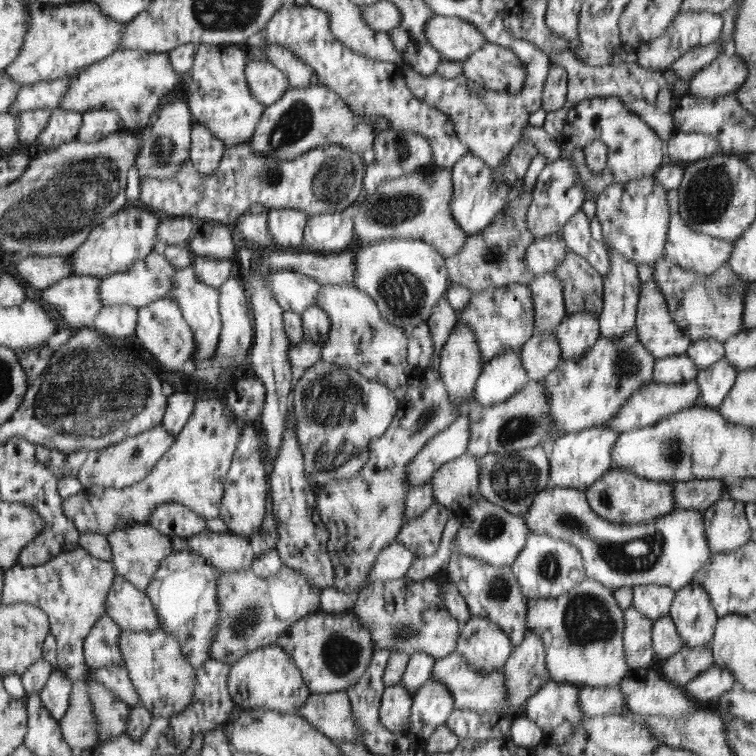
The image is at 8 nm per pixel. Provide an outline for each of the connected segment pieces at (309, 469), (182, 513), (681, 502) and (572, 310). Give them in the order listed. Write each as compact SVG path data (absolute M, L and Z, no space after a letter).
M322 360L294 381L291 402L305 474L318 487L356 477L369 462L371 442L386 432L400 407L397 394L384 383L374 382L352 367Z
M167 503L153 511L148 524L170 538L178 536L187 539L205 532L206 521L190 508L177 503Z
M692 480L673 484L674 510L694 510L704 513L718 500L726 498L722 480Z
M569 251L562 259L561 265L553 271L553 274L560 278L562 288L564 288L564 302L566 314L578 314L578 312L588 312L590 316L599 318L604 304L604 279L590 264L589 259L582 255Z

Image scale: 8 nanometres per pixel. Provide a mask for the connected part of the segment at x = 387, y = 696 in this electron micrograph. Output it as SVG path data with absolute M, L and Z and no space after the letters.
M399 683L385 687L384 696L381 698L378 712L379 723L400 737L404 733L404 723L410 716L412 696L408 688Z

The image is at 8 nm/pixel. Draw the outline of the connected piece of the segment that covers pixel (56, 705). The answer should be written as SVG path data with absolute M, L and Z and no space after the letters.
M57 668L51 672L44 688L39 690L46 710L58 721L64 717L68 710L72 680Z

